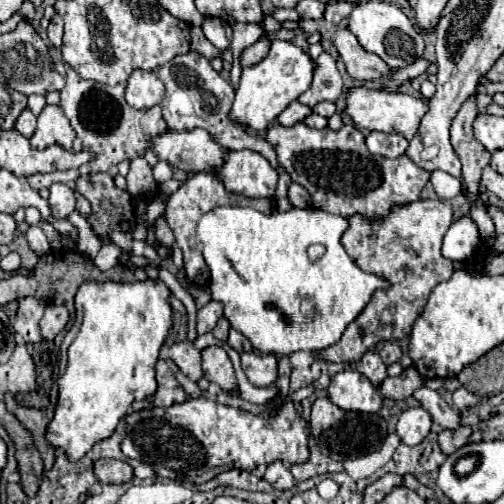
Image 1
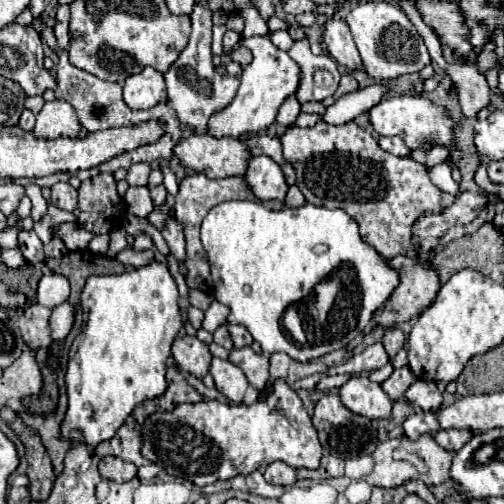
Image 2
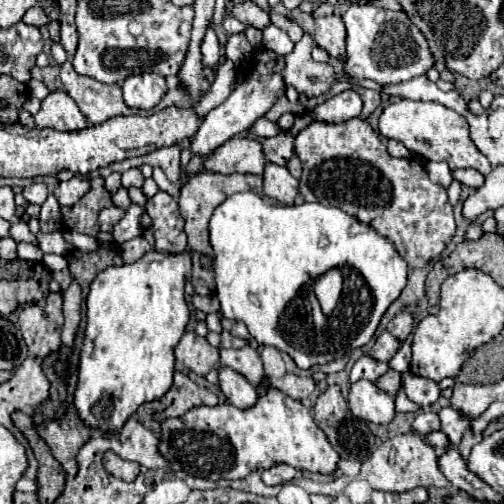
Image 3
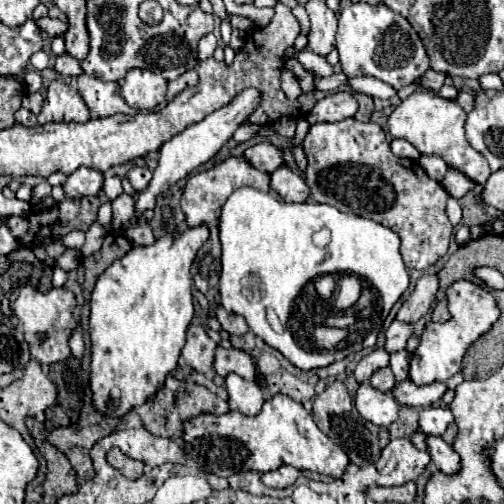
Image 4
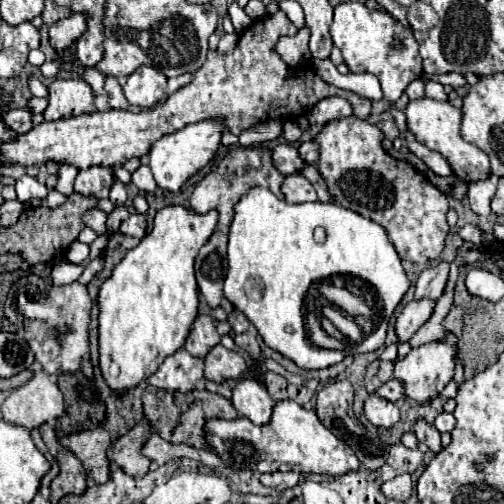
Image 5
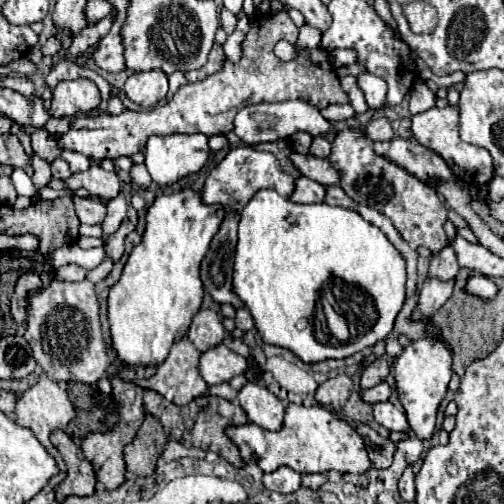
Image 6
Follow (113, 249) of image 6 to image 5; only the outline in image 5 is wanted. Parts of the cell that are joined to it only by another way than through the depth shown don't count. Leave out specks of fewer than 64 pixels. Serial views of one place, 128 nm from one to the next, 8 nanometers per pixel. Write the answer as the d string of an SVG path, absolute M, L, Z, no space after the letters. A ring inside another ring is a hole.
M132 214L132 216L128 216L128 218L120 224L120 232L122 232L122 234L136 236L136 238L144 238L144 234L146 234L144 216L142 216L142 214Z

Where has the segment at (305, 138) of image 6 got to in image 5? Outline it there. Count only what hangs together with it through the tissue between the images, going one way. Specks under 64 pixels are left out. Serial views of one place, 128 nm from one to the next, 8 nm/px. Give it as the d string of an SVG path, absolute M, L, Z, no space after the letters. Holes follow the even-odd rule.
M286 122L284 128L282 128L282 136L286 138L286 142L294 144L294 142L300 140L300 136L302 136L302 128L300 128L298 124L294 124L294 122Z

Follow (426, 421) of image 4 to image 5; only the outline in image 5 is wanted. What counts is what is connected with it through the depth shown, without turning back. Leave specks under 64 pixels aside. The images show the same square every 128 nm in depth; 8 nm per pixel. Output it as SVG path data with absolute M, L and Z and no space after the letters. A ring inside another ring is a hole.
M442 412L442 414L434 420L434 426L436 426L438 432L452 432L452 430L454 430L454 424L456 424L456 420L454 420L454 416L448 414L448 412Z

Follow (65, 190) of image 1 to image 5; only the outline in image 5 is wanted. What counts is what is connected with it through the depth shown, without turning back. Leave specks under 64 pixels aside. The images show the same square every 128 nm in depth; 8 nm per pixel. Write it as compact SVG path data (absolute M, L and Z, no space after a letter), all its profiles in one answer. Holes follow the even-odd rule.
M92 166L88 170L80 170L74 182L74 192L90 198L108 198L110 188L114 184L114 176L110 168Z

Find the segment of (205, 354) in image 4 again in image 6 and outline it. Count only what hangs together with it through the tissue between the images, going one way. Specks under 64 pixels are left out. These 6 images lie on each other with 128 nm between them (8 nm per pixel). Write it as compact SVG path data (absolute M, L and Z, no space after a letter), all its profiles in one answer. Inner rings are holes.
M204 308L194 316L194 322L188 330L188 338L192 340L192 344L196 344L196 348L200 352L220 344L226 336L226 330L222 326L222 318L218 316L218 312Z

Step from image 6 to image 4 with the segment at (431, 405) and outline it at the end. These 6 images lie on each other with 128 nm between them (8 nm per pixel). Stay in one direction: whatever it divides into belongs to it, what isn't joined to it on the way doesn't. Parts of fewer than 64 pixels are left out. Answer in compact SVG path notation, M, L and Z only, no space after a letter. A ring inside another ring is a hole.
M458 280L448 288L448 310L452 314L448 322L442 324L430 322L420 336L420 346L410 358L408 376L414 384L424 386L424 384L434 384L436 380L444 382L456 372L460 372L460 362L466 348L498 320L498 306L492 298L492 292L468 280ZM426 436L426 444L428 444L428 454L432 456L432 462L436 464L438 470L442 470L446 474L458 472L460 458L452 450L450 444L446 444L440 436Z

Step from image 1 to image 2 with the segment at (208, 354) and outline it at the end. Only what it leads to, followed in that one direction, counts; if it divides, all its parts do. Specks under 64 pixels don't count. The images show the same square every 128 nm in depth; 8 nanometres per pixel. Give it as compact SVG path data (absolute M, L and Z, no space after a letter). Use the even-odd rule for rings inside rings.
M212 358L210 374L212 374L214 382L216 382L216 388L226 398L230 398L236 404L240 404L244 400L244 392L246 392L246 388L250 384L248 384L246 374L238 366L234 366L232 362L222 360L222 358Z

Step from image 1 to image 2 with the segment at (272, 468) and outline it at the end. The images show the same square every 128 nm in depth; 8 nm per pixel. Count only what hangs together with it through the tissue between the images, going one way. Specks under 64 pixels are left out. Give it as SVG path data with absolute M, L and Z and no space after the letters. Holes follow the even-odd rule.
M272 462L266 472L264 472L266 482L270 484L280 484L280 486L292 486L298 478L296 478L296 468L288 466L286 462Z

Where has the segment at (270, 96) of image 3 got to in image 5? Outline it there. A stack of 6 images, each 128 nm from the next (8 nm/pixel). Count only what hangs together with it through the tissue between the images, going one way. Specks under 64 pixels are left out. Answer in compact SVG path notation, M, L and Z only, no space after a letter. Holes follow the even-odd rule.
M204 120L204 122L184 126L182 130L156 140L150 148L150 168L152 168L156 184L164 190L170 190L170 192L180 190L180 186L192 174L196 174L200 168L204 168L212 160L212 156L216 154L218 146L220 146L222 130L224 130L224 126L220 122Z

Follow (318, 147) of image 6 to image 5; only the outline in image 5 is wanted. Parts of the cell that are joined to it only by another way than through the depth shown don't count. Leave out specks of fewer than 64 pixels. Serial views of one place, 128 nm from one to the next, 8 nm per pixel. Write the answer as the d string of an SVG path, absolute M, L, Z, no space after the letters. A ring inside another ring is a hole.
M306 140L300 144L298 148L300 156L308 162L308 164L316 164L316 160L320 158L320 148L316 148L316 142L314 140Z

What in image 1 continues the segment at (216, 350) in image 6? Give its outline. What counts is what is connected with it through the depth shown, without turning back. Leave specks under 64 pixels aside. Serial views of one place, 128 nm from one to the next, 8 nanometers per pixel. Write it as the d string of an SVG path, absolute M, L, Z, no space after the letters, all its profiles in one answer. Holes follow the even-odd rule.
M242 352L242 370L248 376L248 380L256 386L270 386L276 382L276 356L274 354L254 354L254 352Z

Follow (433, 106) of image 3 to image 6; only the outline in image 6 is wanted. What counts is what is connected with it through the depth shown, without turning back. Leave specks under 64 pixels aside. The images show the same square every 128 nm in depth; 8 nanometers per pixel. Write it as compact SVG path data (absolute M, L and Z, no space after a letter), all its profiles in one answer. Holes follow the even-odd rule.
M446 106L446 108L430 108L422 114L412 116L412 132L414 138L424 144L426 148L434 150L436 154L440 154L444 158L444 162L452 168L452 172L468 182L468 184L488 184L494 176L494 166L492 166L492 156L486 148L462 142L458 136L458 110L454 106Z

